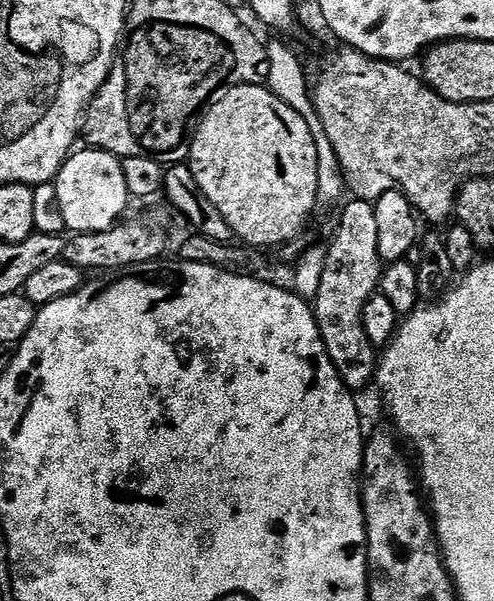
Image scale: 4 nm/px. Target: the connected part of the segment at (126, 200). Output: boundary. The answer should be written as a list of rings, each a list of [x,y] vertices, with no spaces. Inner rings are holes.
[[[93,148],[75,149],[60,168],[54,187],[56,196],[60,196],[66,229],[74,234],[110,230],[119,225],[126,205],[132,202],[128,183],[124,181],[122,159]]]

